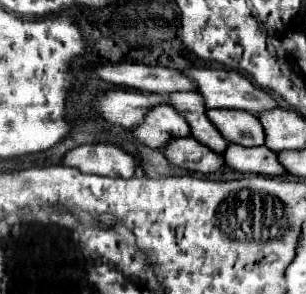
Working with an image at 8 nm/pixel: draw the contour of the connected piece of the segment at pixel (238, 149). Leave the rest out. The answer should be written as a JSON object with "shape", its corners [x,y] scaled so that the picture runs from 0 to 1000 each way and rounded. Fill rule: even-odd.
{"shape":[[[755,490],[729,524],[742,565],[775,585],[827,585],[859,599],[925,599],[938,578],[912,558],[912,537],[873,497],[840,503],[794,503],[781,490]]]}

